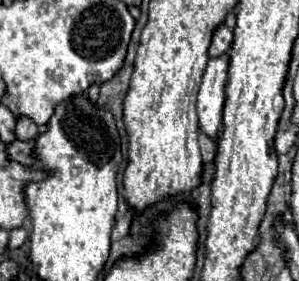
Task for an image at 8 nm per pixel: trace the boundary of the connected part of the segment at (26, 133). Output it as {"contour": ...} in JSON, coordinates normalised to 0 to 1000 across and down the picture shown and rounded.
{"contour":[[[80,409],[60,416],[60,438],[54,438],[54,488],[60,488],[67,502],[120,495],[127,473],[134,473],[134,459],[127,459],[127,445],[120,445],[100,416],[80,416]]]}

